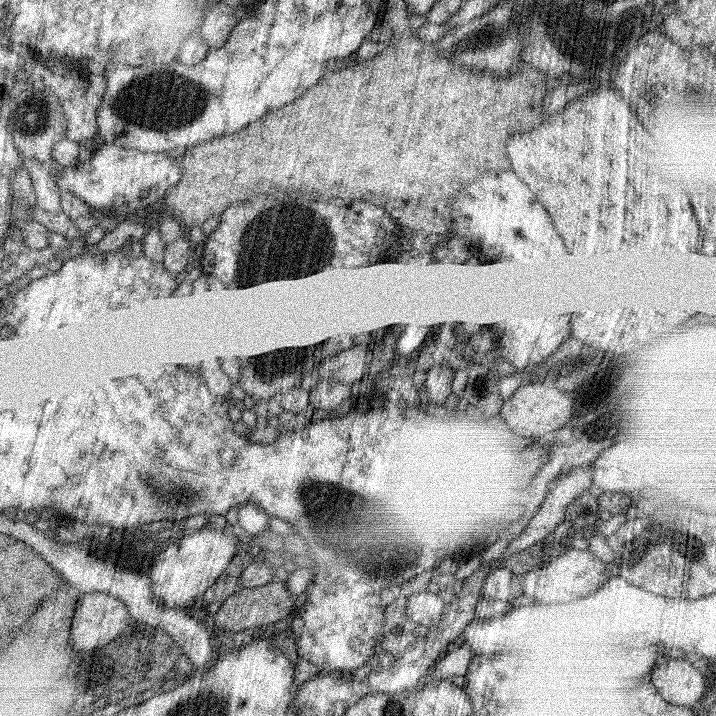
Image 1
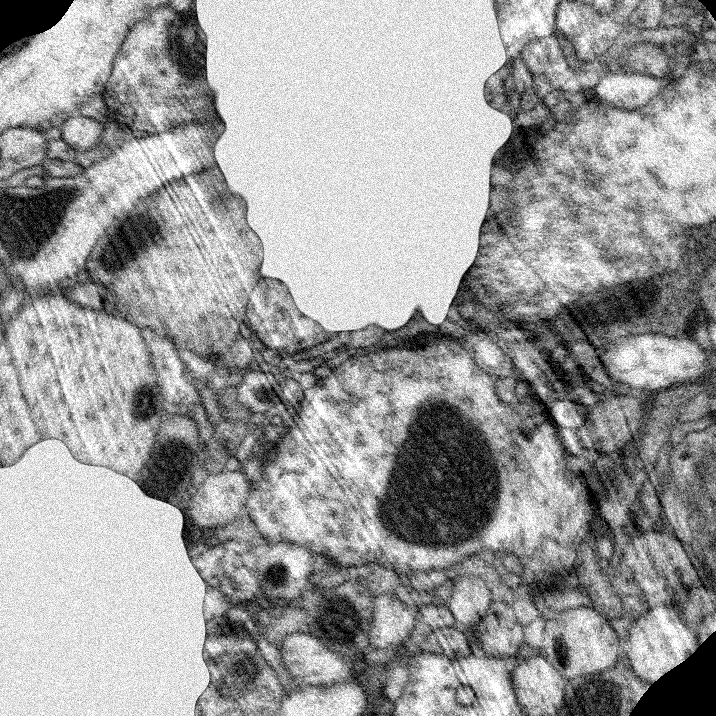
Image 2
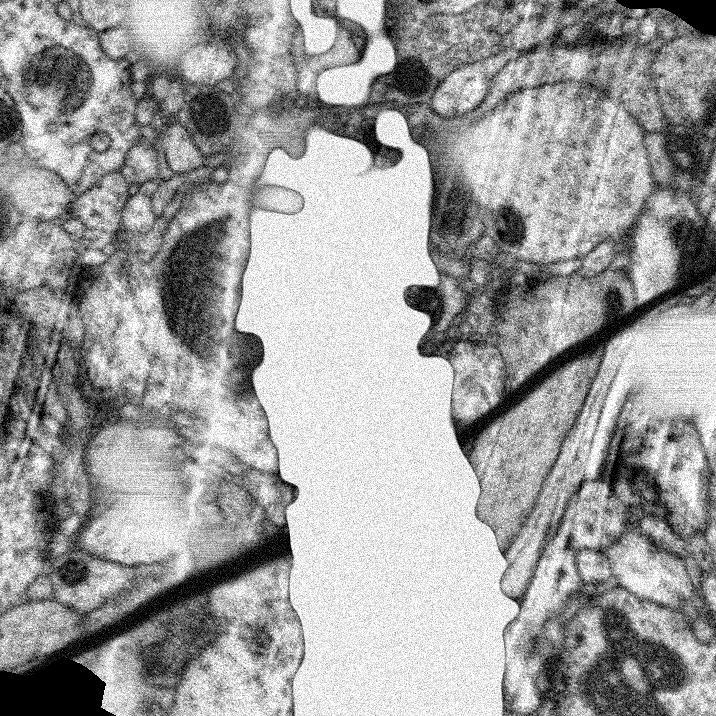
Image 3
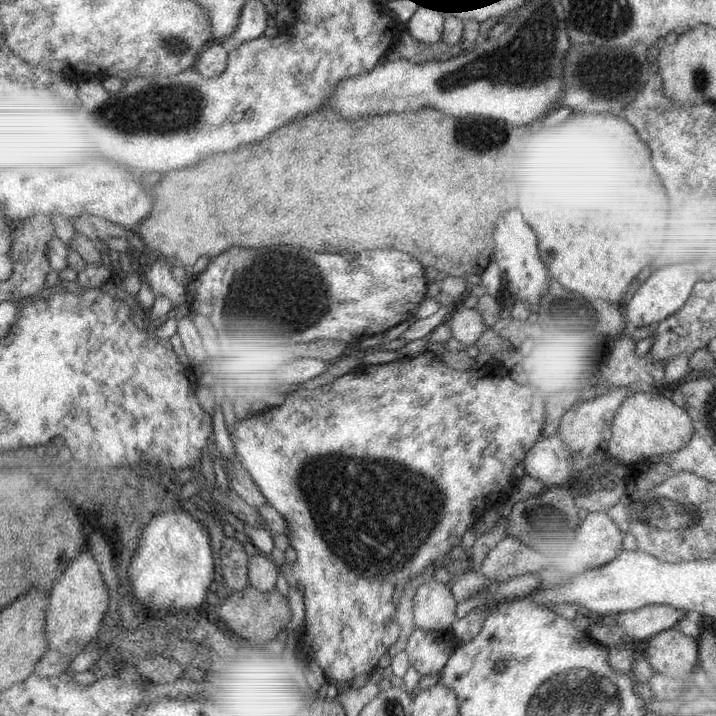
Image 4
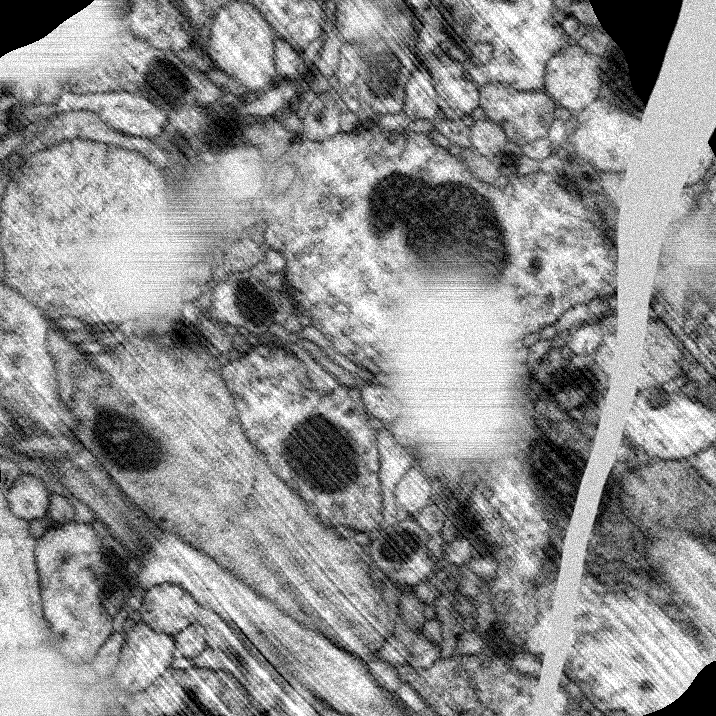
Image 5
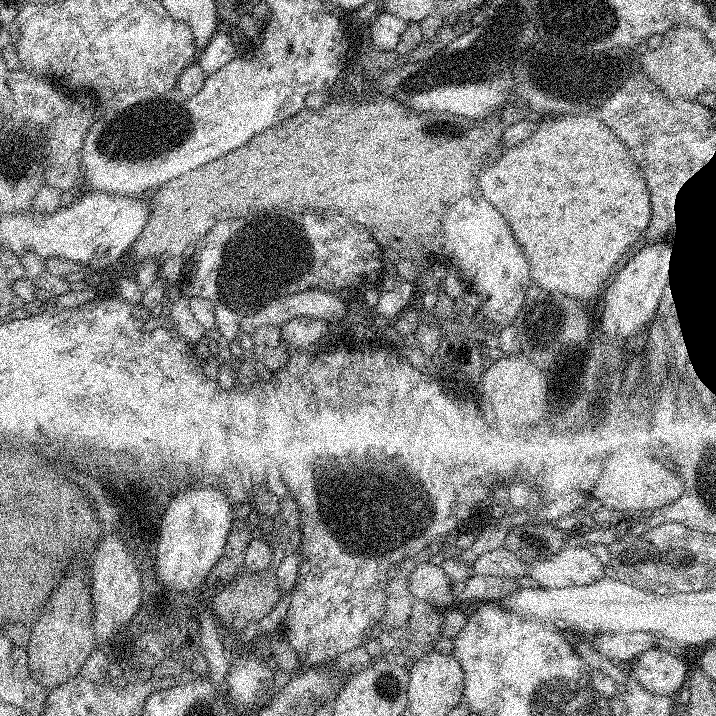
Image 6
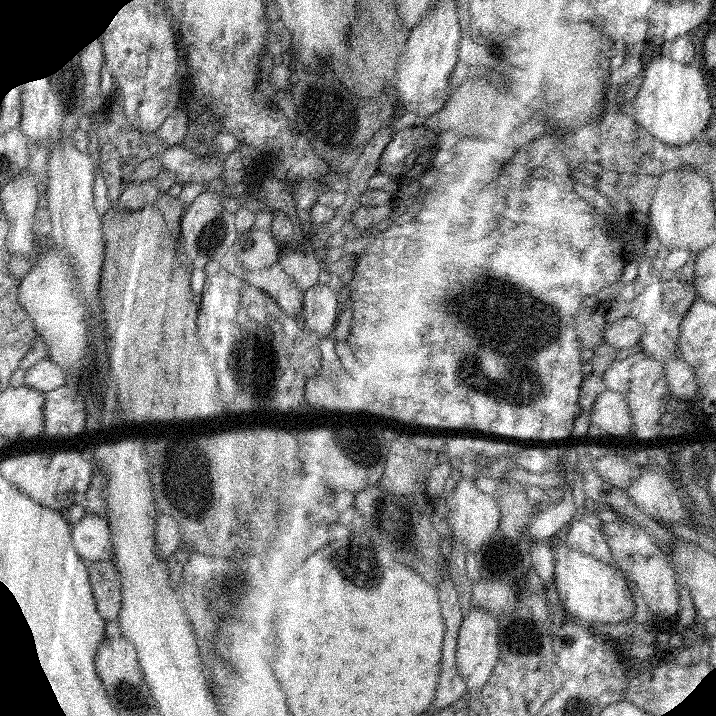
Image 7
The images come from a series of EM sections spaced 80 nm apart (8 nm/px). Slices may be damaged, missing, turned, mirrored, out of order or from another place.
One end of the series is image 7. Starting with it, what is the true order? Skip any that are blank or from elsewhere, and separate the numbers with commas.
7, 5, 3, 2, 4, 6, 1

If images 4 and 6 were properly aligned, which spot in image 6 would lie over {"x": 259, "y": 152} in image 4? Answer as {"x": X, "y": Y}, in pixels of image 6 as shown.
{"x": 238, "y": 150}

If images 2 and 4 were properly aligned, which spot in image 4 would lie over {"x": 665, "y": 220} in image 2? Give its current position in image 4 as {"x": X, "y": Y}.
{"x": 67, "y": 414}

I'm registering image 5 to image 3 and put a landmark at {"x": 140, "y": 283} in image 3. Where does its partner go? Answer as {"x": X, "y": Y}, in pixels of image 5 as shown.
{"x": 519, "y": 208}

